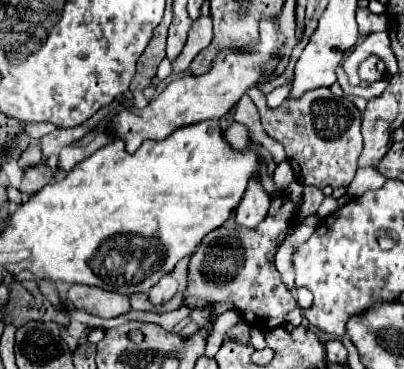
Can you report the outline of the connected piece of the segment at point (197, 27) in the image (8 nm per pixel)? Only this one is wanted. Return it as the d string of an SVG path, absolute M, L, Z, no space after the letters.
M205 16L205 18L199 18L193 22L191 30L189 30L189 36L187 36L187 42L183 46L183 52L179 54L179 58L175 58L173 62L173 74L181 74L187 70L187 66L191 64L191 60L205 48L209 46L213 38L213 22L211 22L211 16Z

